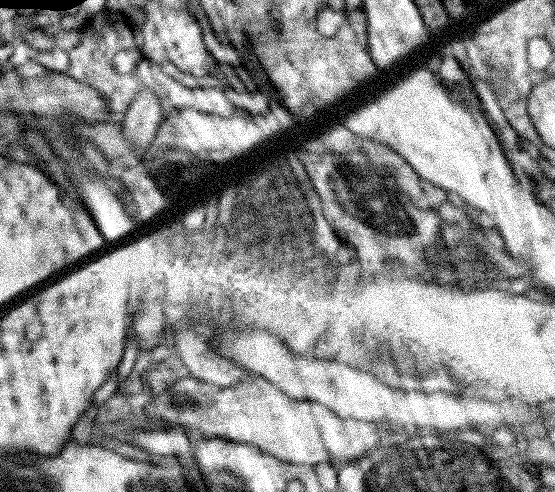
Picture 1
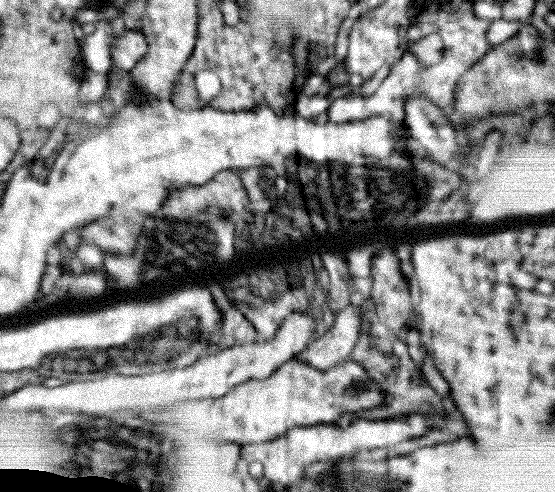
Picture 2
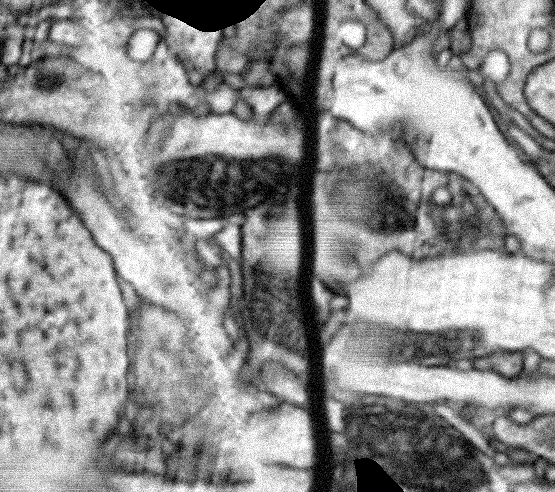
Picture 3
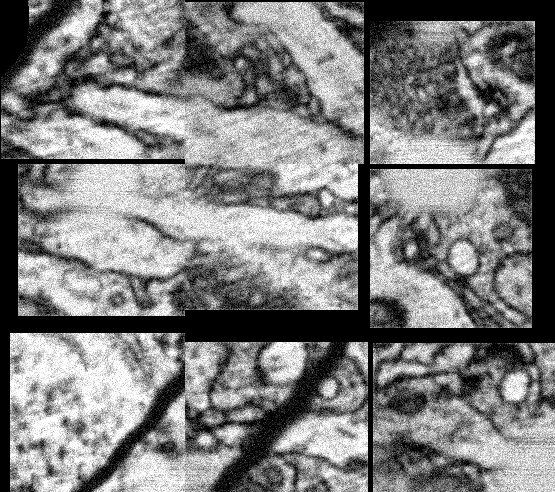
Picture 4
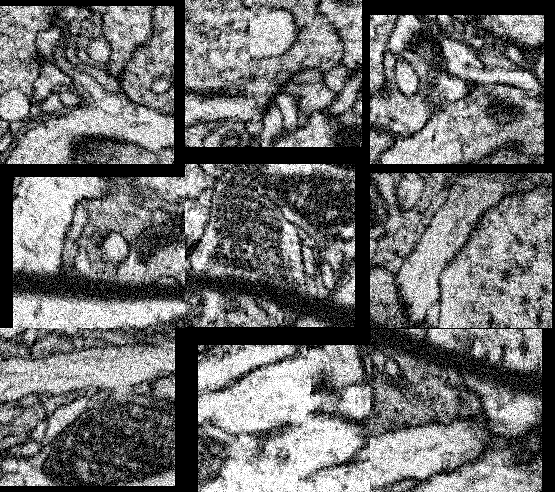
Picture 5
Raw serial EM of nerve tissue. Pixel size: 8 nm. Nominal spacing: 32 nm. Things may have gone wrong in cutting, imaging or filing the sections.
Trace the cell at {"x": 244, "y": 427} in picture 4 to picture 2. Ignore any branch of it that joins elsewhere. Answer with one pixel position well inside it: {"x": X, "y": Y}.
{"x": 464, "y": 42}

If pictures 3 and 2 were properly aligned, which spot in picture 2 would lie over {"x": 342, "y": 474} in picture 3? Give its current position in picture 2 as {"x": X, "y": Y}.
{"x": 162, "y": 448}

